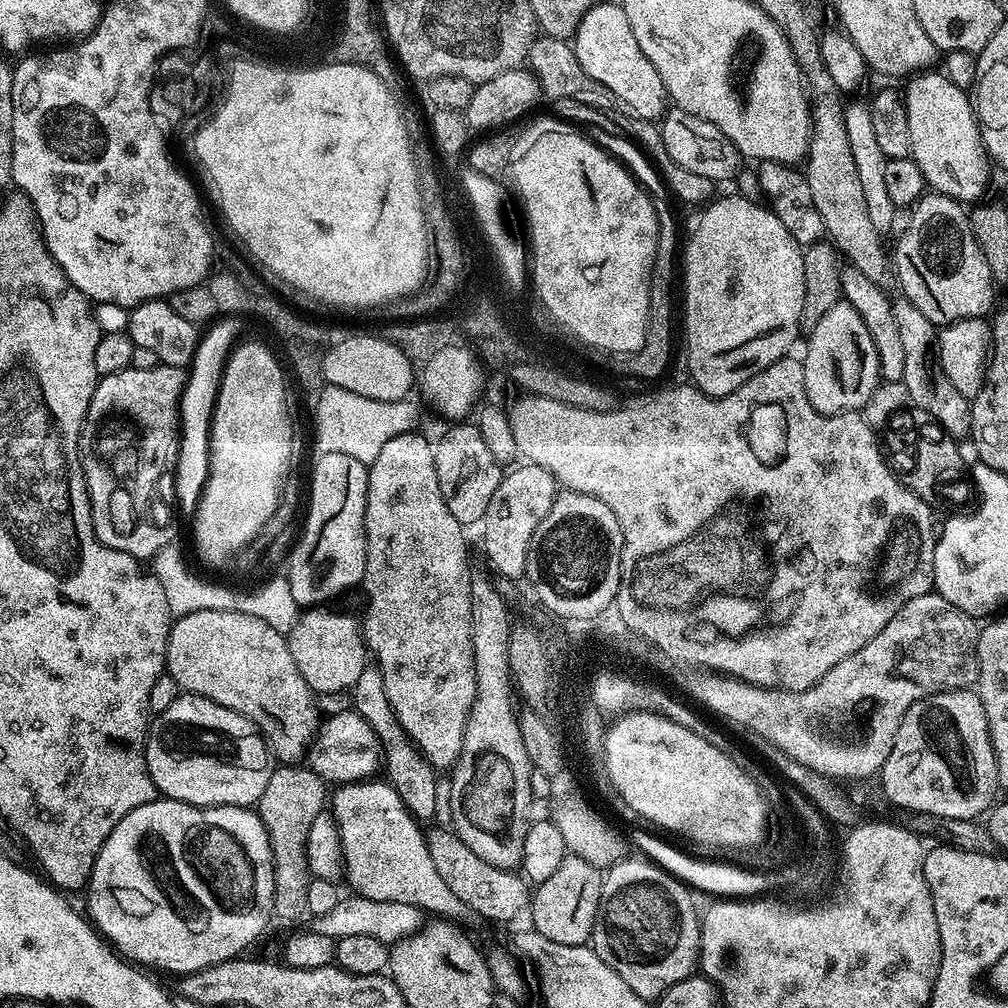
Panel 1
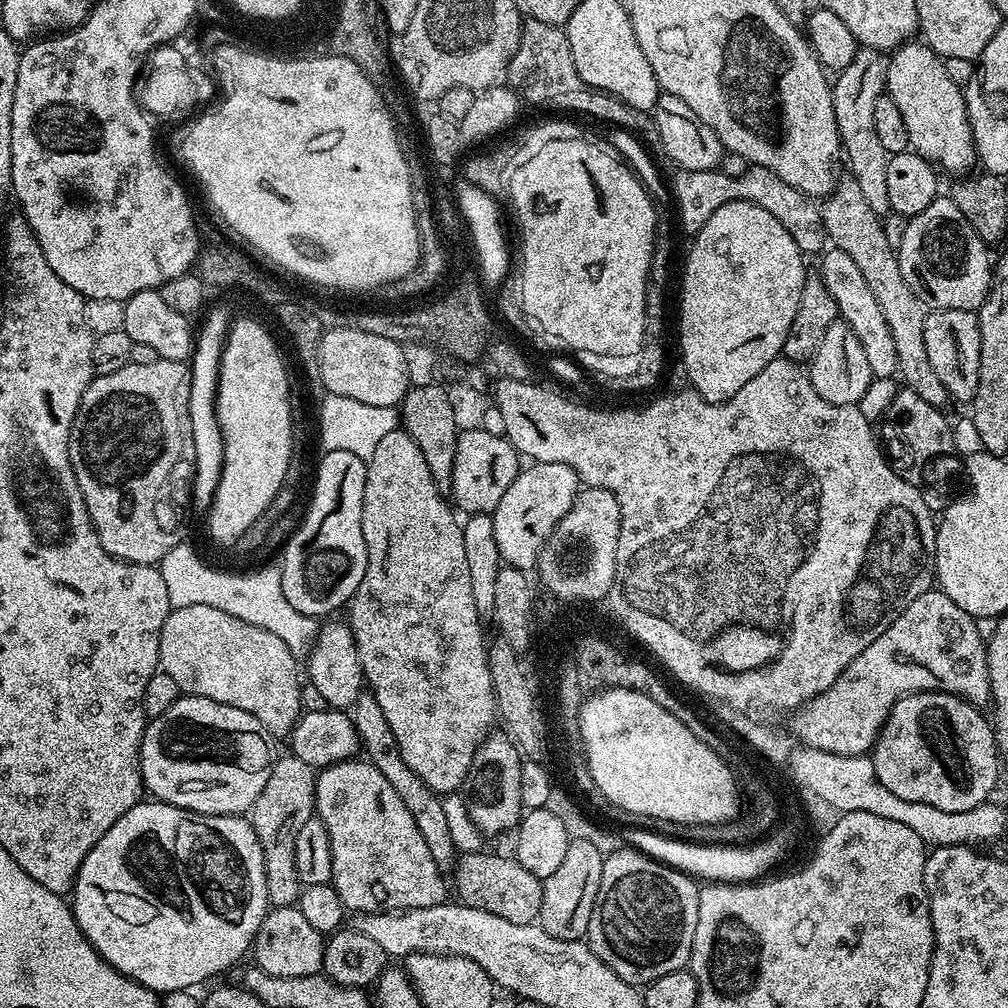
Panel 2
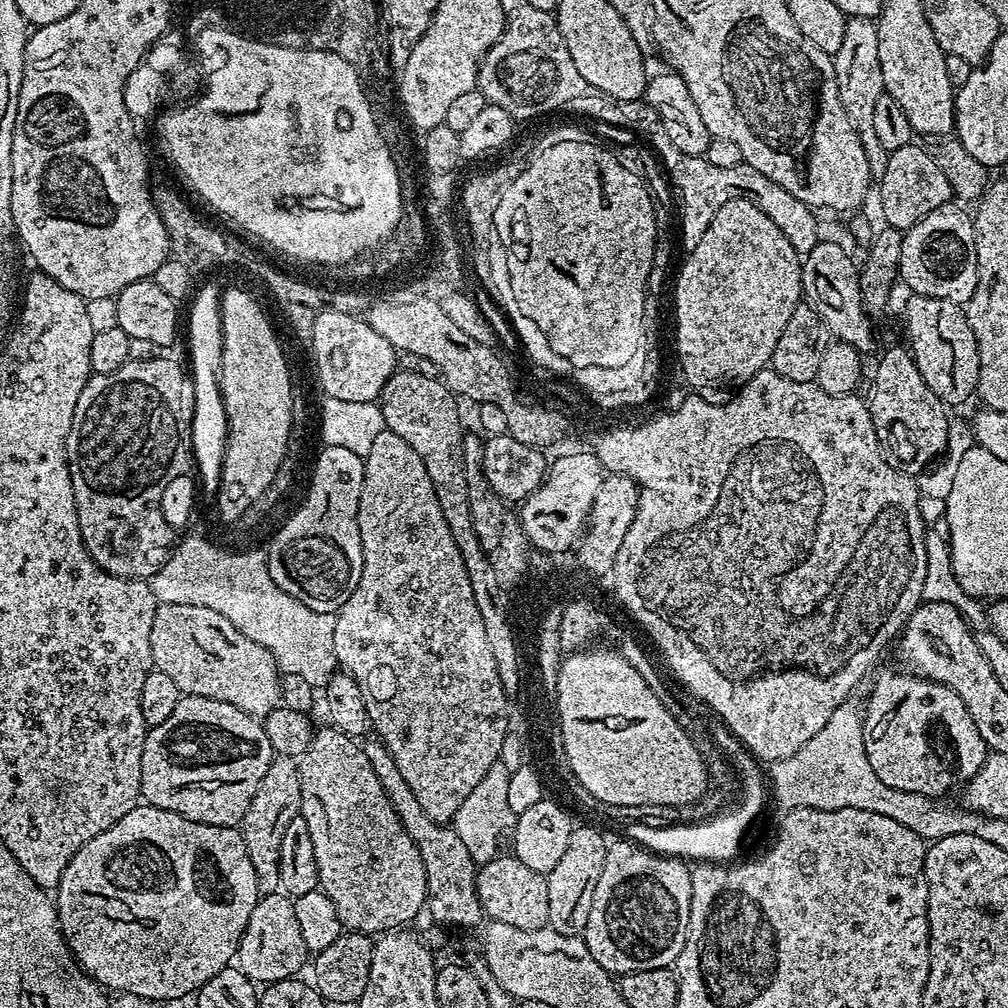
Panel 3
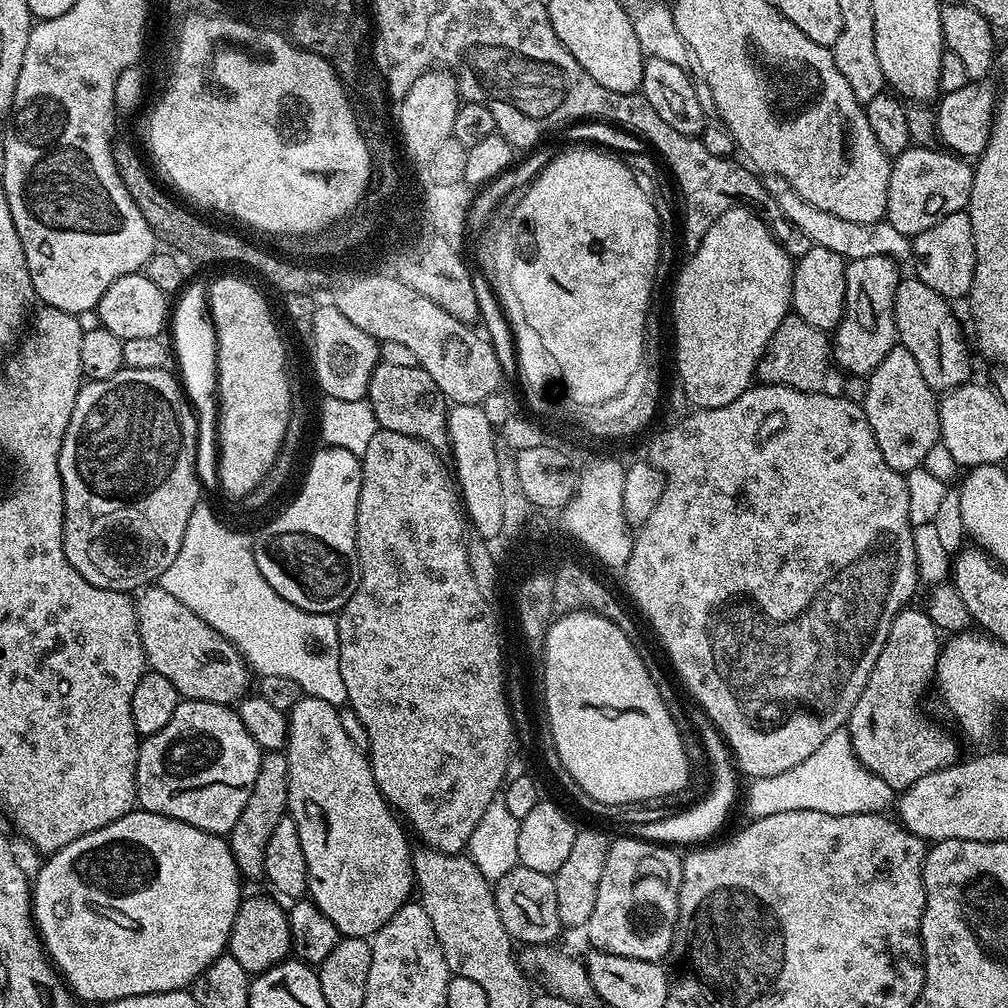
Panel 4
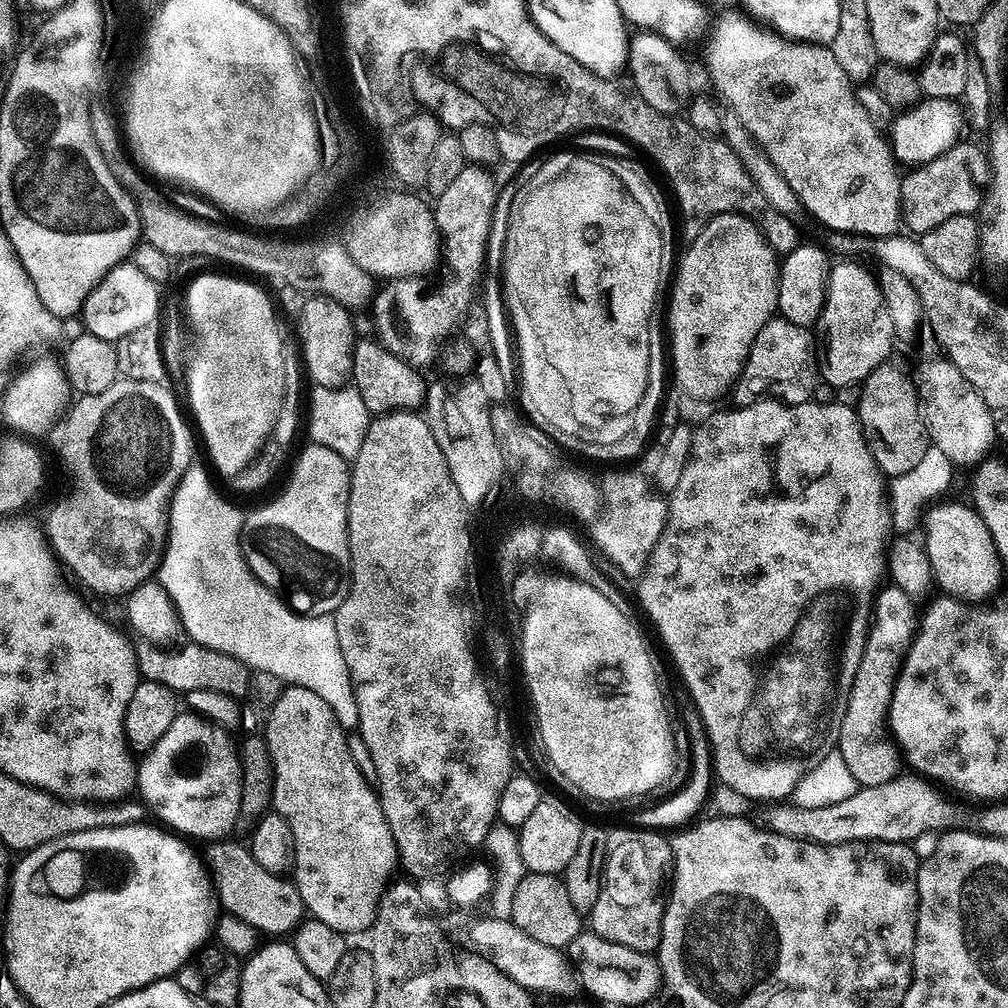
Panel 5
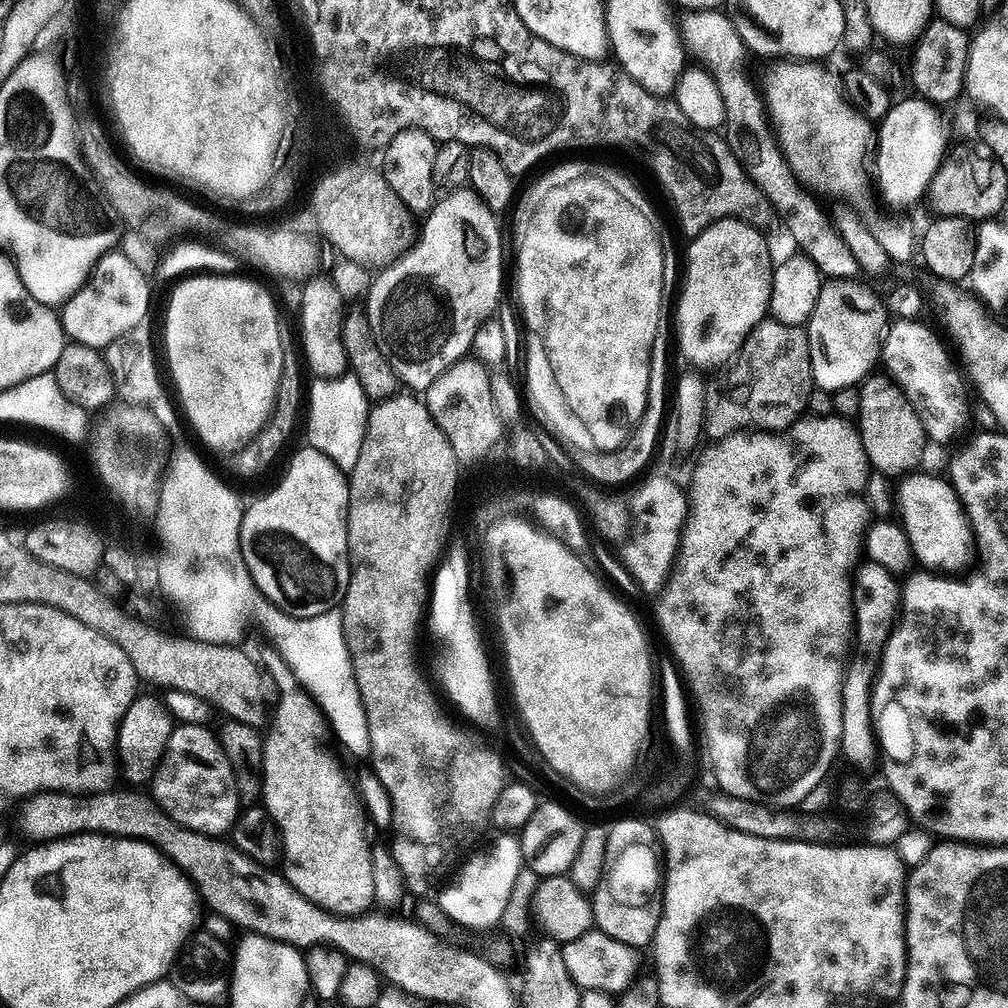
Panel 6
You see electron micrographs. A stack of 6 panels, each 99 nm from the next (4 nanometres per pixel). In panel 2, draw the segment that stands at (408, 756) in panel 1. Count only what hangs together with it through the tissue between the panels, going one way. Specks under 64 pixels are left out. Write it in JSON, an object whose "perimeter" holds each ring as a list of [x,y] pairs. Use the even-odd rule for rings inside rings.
{"perimeter":[[[362,691],[356,704],[351,707],[350,715],[360,736],[360,747],[368,763],[381,772],[382,778],[386,778],[386,782],[390,782],[394,790],[398,790],[398,798],[402,798],[402,803],[406,805],[406,810],[410,810],[422,838],[426,838],[426,846],[430,846],[430,855],[433,856],[436,865],[441,870],[451,869],[458,851],[451,840],[444,801],[437,793],[428,789],[426,782],[422,782],[422,778],[418,778],[418,774],[414,774],[410,766],[406,766],[406,758],[402,758],[402,750],[394,738],[394,730],[390,730],[390,722],[386,722],[386,717],[382,715],[382,706],[378,706],[371,691]]]}

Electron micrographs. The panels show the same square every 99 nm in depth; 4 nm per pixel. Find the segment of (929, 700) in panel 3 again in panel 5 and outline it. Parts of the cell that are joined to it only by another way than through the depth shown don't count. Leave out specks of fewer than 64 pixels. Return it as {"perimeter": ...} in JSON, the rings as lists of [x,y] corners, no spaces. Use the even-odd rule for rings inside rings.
{"perimeter":[[[895,586],[881,587],[874,598],[874,615],[868,630],[862,662],[858,662],[858,674],[854,674],[838,737],[838,751],[842,762],[846,762],[846,770],[854,774],[859,787],[882,786],[882,782],[890,782],[901,775],[902,753],[890,735],[888,707],[892,701],[896,675],[900,672],[908,647],[912,645],[917,627],[917,601]]]}

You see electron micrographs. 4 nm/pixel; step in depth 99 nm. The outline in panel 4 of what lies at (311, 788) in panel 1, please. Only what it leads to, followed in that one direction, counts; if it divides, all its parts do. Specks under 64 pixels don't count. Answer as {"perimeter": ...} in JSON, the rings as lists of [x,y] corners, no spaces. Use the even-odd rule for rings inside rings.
{"perimeter":[[[265,751],[260,757],[258,778],[254,778],[254,790],[250,798],[246,798],[246,806],[242,814],[238,814],[238,822],[234,822],[226,839],[234,854],[234,862],[238,866],[241,877],[245,881],[260,880],[264,874],[264,855],[266,842],[274,826],[278,826],[278,818],[288,811],[288,763],[283,751]]]}

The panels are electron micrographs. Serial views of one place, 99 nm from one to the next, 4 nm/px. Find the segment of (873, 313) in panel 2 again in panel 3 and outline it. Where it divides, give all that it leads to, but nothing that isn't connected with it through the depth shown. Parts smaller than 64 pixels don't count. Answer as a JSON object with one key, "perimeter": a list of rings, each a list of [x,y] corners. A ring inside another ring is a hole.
{"perimeter":[[[828,238],[821,239],[814,250],[803,257],[800,286],[803,299],[816,311],[818,318],[822,318],[822,322],[839,343],[854,346],[861,354],[875,350],[876,336],[872,333],[874,320],[864,309],[858,264],[848,257],[842,245]]]}

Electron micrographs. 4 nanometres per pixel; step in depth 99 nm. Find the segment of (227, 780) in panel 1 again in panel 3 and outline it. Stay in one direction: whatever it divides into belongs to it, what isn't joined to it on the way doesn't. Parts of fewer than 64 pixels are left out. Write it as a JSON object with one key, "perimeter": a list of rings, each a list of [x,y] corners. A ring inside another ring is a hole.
{"perimeter":[[[181,695],[174,714],[166,722],[147,729],[142,746],[140,795],[145,805],[182,814],[182,818],[234,828],[250,810],[250,798],[254,798],[254,790],[258,790],[258,782],[266,775],[273,755],[264,725],[257,717],[230,706],[230,702]]]}

